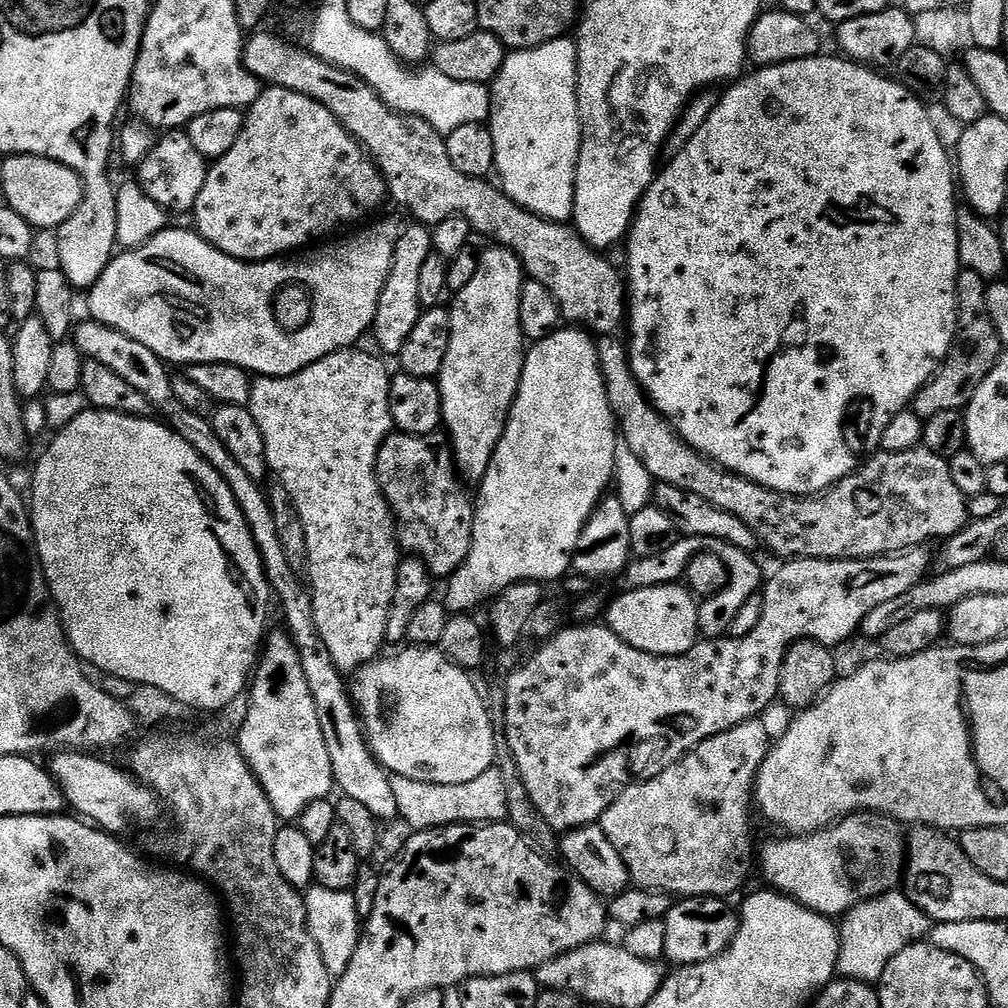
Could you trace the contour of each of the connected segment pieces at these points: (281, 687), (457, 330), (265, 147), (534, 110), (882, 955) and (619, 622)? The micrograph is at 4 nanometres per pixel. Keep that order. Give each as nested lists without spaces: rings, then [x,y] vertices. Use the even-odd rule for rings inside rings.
[[[269,631],[262,645],[254,675],[250,680],[252,705],[244,716],[238,743],[240,752],[266,790],[277,817],[284,822],[296,822],[299,821],[302,810],[310,806],[310,802],[326,800],[333,795],[331,792],[334,792],[334,781],[330,750],[326,750],[326,738],[322,738],[322,722],[318,706],[314,702],[314,694],[310,694],[310,685],[306,682],[306,673],[302,670],[302,658],[298,658],[298,650],[287,631],[279,631]]]
[[[488,246],[485,252],[479,253],[479,257],[478,271],[474,273],[474,278],[466,285],[466,290],[455,293],[453,300],[456,301],[450,304],[450,350],[446,350],[446,362],[442,362],[438,377],[444,411],[443,427],[448,439],[452,441],[456,470],[465,481],[473,482],[483,480],[490,466],[490,458],[494,458],[494,450],[506,430],[508,415],[518,394],[526,355],[524,331],[520,329],[518,318],[518,302],[522,298],[522,286],[526,279],[524,267],[509,248]]]
[[[275,86],[263,90],[265,92],[260,97],[257,95],[247,109],[238,142],[234,142],[224,157],[209,167],[206,182],[202,182],[202,194],[198,194],[194,209],[195,231],[206,243],[235,260],[249,262],[280,258],[307,249],[313,242],[331,237],[336,234],[331,232],[347,224],[359,225],[375,217],[375,212],[383,206],[384,200],[386,204],[388,196],[384,176],[372,157],[340,125],[338,118],[326,110],[326,106],[294,90]]]
[[[561,38],[559,40],[551,40],[546,42],[542,46],[534,46],[533,48],[518,48],[509,51],[504,58],[504,65],[502,70],[497,74],[495,80],[490,85],[490,91],[492,93],[492,115],[490,117],[490,127],[494,134],[494,158],[496,159],[496,167],[494,169],[495,175],[500,175],[498,179],[499,187],[508,195],[509,198],[515,202],[518,206],[522,206],[526,210],[530,210],[534,214],[538,214],[542,218],[547,220],[559,220],[561,222],[571,221],[572,218],[572,207],[574,206],[574,186],[576,185],[576,167],[578,166],[578,154],[580,153],[580,111],[578,110],[578,98],[576,97],[576,42],[572,38]]]
[[[900,890],[883,892],[845,912],[838,924],[840,949],[838,950],[837,973],[849,980],[860,980],[875,985],[882,978],[890,958],[912,944],[921,943],[928,932],[930,921],[927,914],[910,902],[907,894]]]
[[[673,583],[651,586],[650,589],[621,591],[619,595],[620,597],[609,608],[607,605],[606,616],[608,612],[608,620],[606,619],[606,627],[614,634],[618,634],[618,638],[622,638],[622,642],[634,646],[634,650],[642,650],[646,654],[654,654],[655,656],[685,656],[697,644],[700,636],[698,600],[688,591],[687,587]]]

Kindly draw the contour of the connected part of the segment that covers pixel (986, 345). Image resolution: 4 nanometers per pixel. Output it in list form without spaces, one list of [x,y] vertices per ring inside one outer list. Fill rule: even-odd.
[[[960,269],[956,279],[956,337],[952,340],[952,348],[948,351],[948,357],[940,363],[940,368],[920,388],[920,393],[912,399],[910,410],[918,414],[918,418],[924,421],[934,418],[934,414],[946,414],[946,410],[959,412],[967,409],[968,404],[978,394],[978,386],[986,382],[990,370],[1000,360],[1002,345],[998,338],[998,330],[994,330],[994,321],[990,318],[990,309],[986,307],[986,290],[989,281],[984,280],[974,270]]]

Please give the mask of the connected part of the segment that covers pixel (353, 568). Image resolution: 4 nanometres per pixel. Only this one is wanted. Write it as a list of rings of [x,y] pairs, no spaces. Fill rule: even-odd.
[[[353,346],[334,351],[326,358],[289,376],[256,376],[252,381],[252,393],[247,405],[250,414],[254,414],[254,422],[258,422],[258,430],[262,430],[262,442],[266,442],[269,473],[273,477],[276,475],[275,479],[283,484],[302,518],[302,530],[306,530],[306,550],[308,551],[306,580],[310,585],[314,618],[316,619],[316,632],[322,634],[322,642],[326,642],[326,650],[330,650],[330,658],[334,658],[334,662],[340,668],[340,671],[345,674],[355,673],[356,669],[362,668],[365,664],[377,659],[382,652],[380,647],[385,647],[384,635],[386,634],[386,622],[390,614],[390,606],[394,598],[396,567],[400,565],[402,559],[400,546],[396,542],[396,521],[392,518],[392,511],[376,477],[378,450],[385,438],[393,435],[394,432],[392,415],[390,414],[390,382],[392,376],[380,359],[358,349],[359,347]]]

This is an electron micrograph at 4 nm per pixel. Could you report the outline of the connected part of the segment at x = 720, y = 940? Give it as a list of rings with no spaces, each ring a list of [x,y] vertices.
[[[693,896],[673,903],[663,919],[666,926],[664,960],[672,966],[706,962],[722,954],[732,944],[740,925],[737,909],[731,908],[727,899],[715,896]]]

